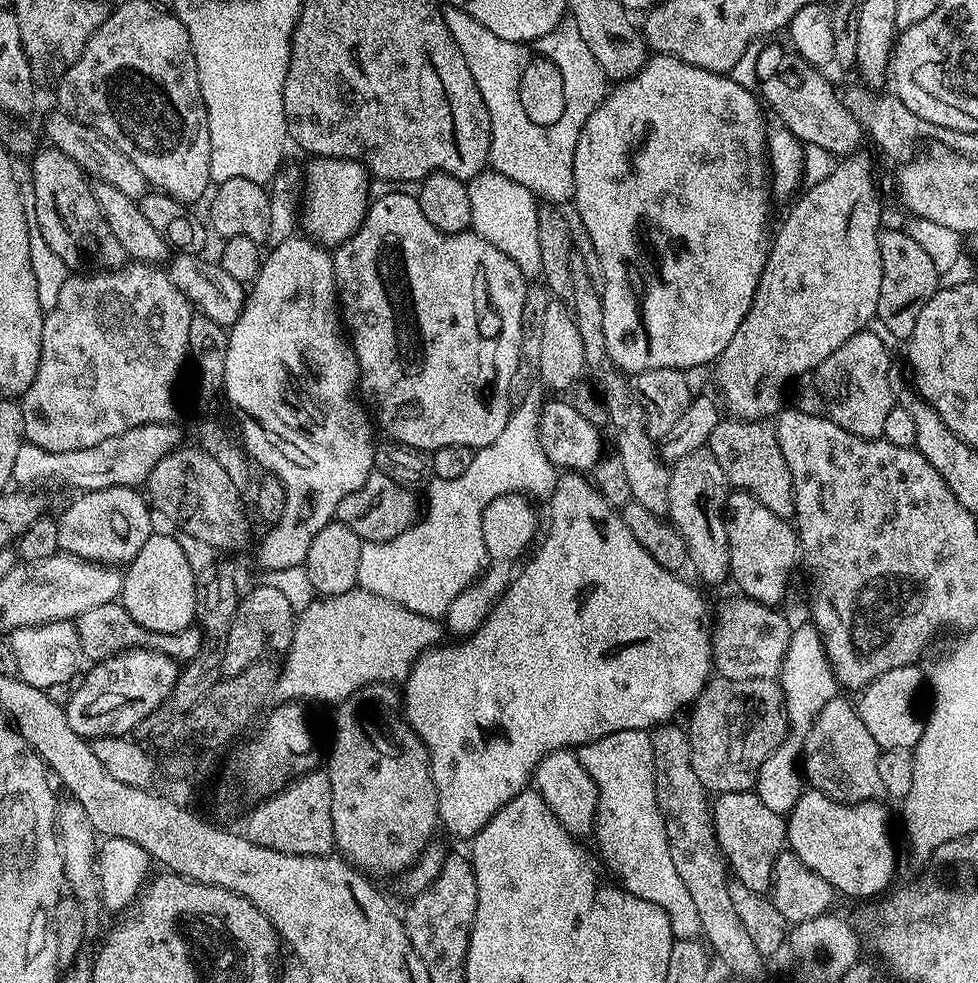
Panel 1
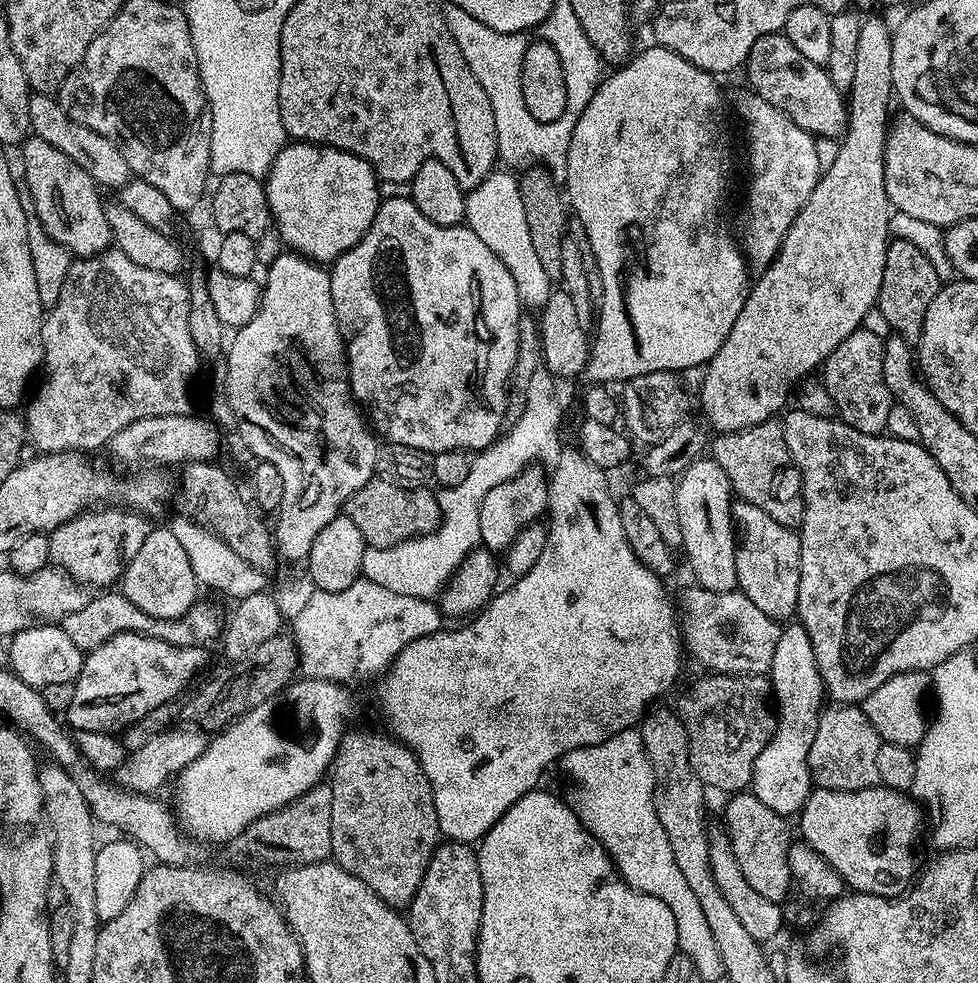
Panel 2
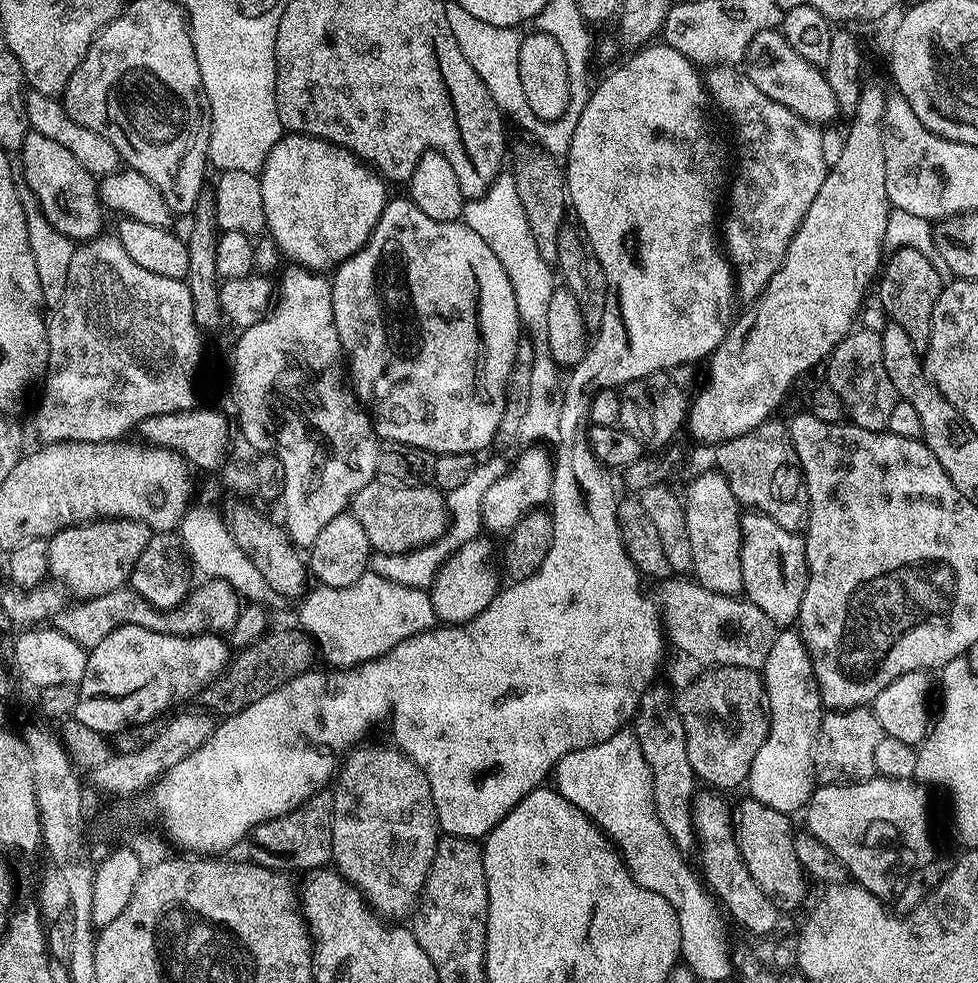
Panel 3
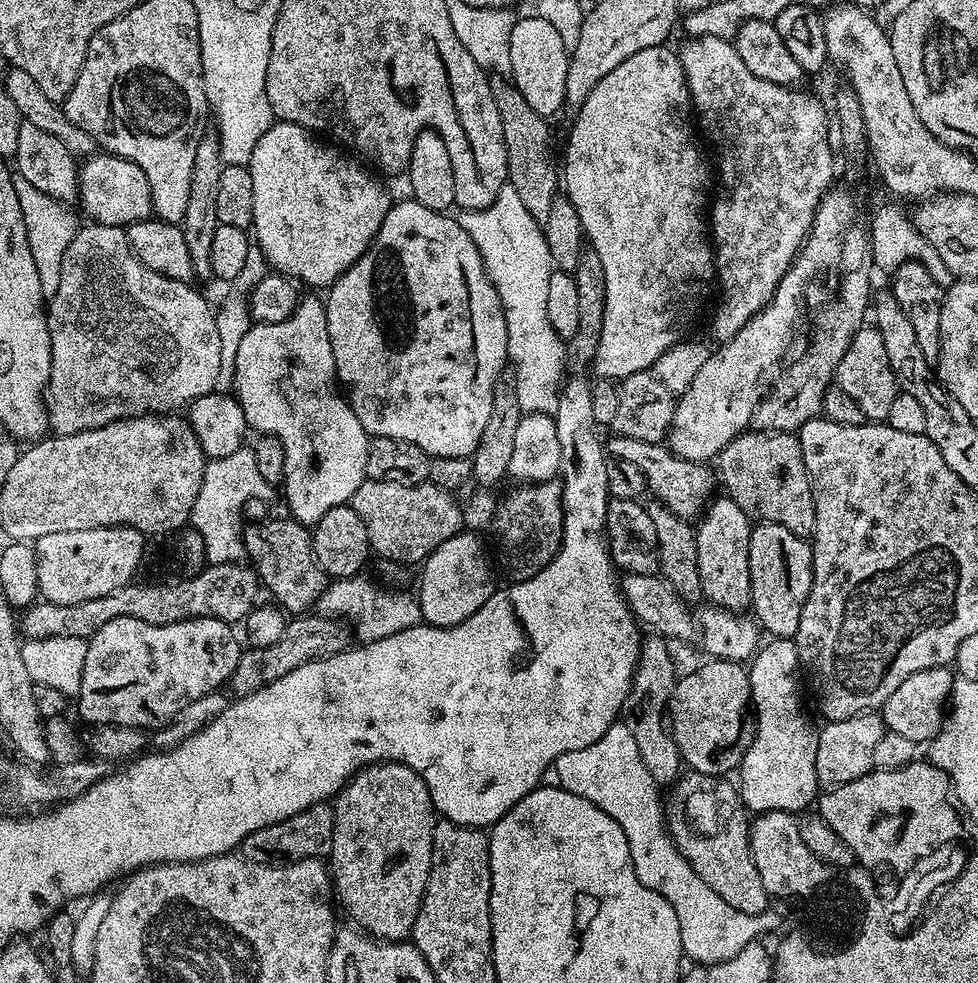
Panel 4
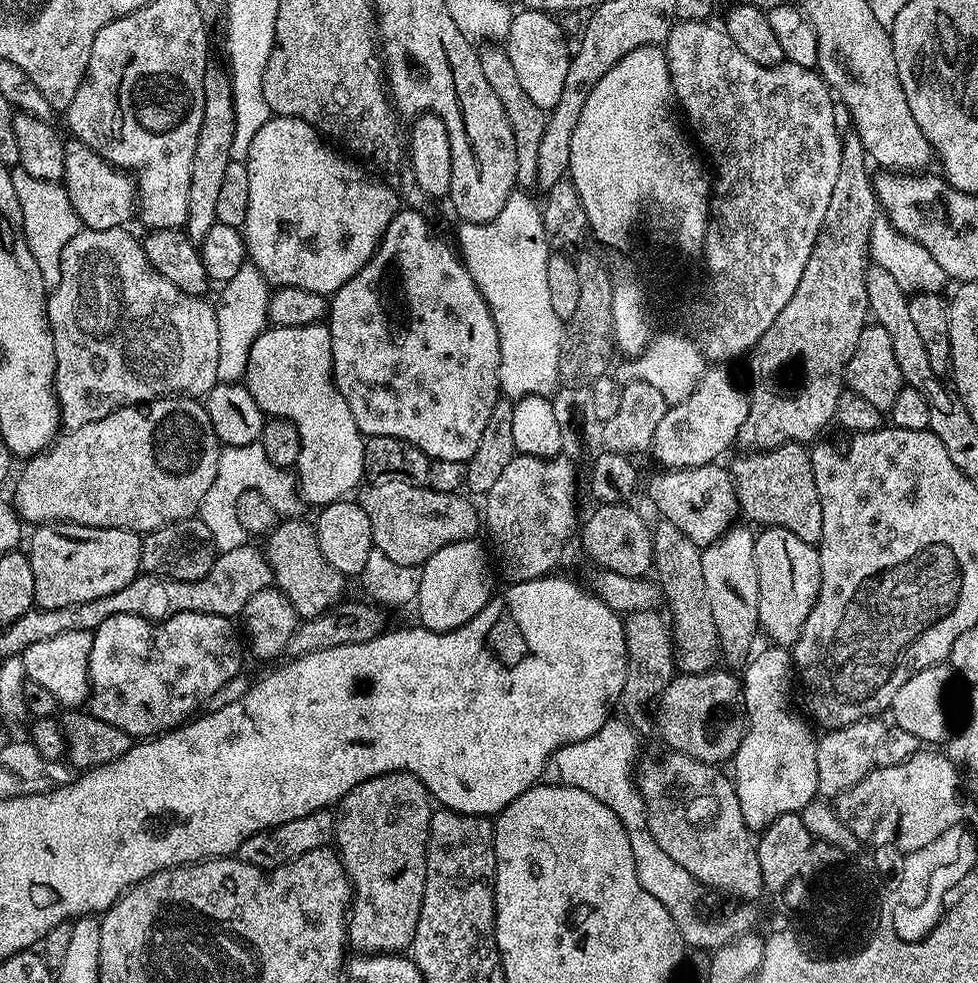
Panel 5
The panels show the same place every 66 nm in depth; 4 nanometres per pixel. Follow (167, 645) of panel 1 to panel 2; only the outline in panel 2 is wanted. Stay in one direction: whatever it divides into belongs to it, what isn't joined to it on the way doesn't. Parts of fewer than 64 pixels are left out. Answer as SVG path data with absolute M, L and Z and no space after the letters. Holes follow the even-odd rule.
M104 590L90 598L82 610L66 614L58 626L70 637L70 642L74 642L74 646L78 646L78 650L85 654L98 650L104 642L123 632L141 632L144 636L153 636L174 646L194 648L207 645L207 640L212 640L215 636L217 639L221 635L222 616L220 620L220 612L214 605L195 602L184 616L176 620L156 620L140 610L134 602L130 602L130 598L124 596L122 591Z

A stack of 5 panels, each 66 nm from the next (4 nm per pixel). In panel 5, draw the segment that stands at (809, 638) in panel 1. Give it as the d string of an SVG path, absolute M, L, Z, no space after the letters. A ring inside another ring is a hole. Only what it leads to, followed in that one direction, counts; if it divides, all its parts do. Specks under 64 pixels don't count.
M784 646L767 647L760 653L757 651L747 661L746 667L743 669L745 672L742 672L746 727L744 737L734 757L736 793L738 802L742 806L742 818L750 830L769 828L783 812L799 814L810 801L817 799L818 796L817 737L812 736L811 730L808 729L809 721L807 719L804 721L792 709L792 680L794 684L792 653Z

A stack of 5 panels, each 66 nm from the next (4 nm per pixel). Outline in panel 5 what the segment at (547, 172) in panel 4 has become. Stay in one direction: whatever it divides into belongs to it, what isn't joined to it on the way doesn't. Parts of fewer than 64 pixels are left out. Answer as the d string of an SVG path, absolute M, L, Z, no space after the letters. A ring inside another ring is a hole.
M484 46L479 49L482 75L490 82L490 90L498 94L498 102L502 102L502 110L506 110L506 118L510 122L510 130L514 130L514 166L516 167L516 183L521 189L532 190L537 187L538 178L538 145L542 142L542 130L546 119L545 109L534 106L534 101L526 94L522 86L518 86L518 74L510 63L507 51L503 47Z

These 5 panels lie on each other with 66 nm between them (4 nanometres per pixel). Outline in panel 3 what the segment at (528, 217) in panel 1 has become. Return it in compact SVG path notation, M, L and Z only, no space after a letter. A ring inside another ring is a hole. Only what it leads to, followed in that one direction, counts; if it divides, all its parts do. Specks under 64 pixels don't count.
M501 171L484 195L465 199L462 222L477 232L482 242L494 250L494 258L502 262L502 270L512 287L523 331L533 341L546 341L546 306L550 306L554 268L544 261L542 254L538 254L538 245L534 243L534 234L530 234L530 222L526 222L526 210L522 210L511 171Z

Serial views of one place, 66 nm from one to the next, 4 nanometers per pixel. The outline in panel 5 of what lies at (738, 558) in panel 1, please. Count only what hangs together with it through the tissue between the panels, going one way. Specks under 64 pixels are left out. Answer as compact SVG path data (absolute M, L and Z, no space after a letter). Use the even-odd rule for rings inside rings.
M765 527L755 533L754 562L758 566L758 618L760 628L769 636L776 646L795 646L802 634L802 626L806 626L806 618L810 618L810 610L814 610L814 602L818 598L818 590L822 582L822 566L817 545L802 542L790 534L790 530Z

